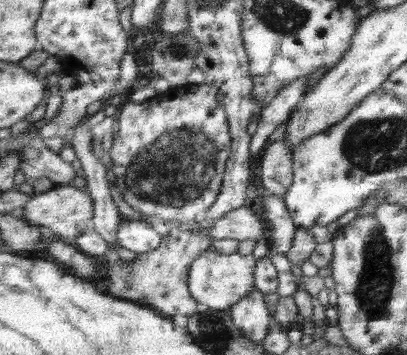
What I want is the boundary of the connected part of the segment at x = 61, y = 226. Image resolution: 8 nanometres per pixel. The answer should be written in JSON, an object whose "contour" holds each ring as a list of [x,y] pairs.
{"contour":[[[73,184],[56,186],[50,191],[34,195],[32,202],[26,204],[20,212],[28,221],[51,228],[56,237],[76,241],[84,234],[84,230],[94,227],[95,198],[90,190],[80,190]]]}

